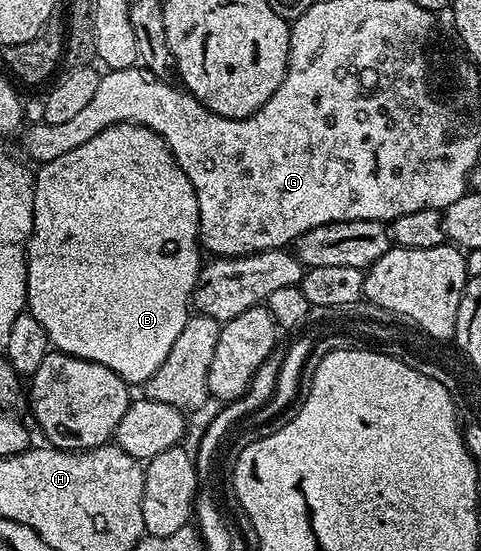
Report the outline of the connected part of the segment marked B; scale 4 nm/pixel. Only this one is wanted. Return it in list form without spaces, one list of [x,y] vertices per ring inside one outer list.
[[[112,125],[99,131],[95,139],[87,139],[87,143],[75,147],[75,151],[67,151],[67,155],[59,155],[59,159],[51,159],[36,170],[33,182],[33,233],[29,236],[27,250],[27,312],[39,319],[54,350],[109,367],[130,387],[144,386],[155,375],[155,371],[159,371],[171,347],[175,347],[175,339],[179,339],[191,315],[193,289],[197,286],[197,277],[203,268],[200,224],[195,187],[191,187],[191,179],[187,179],[183,167],[179,167],[175,155],[158,133],[145,125]]]

